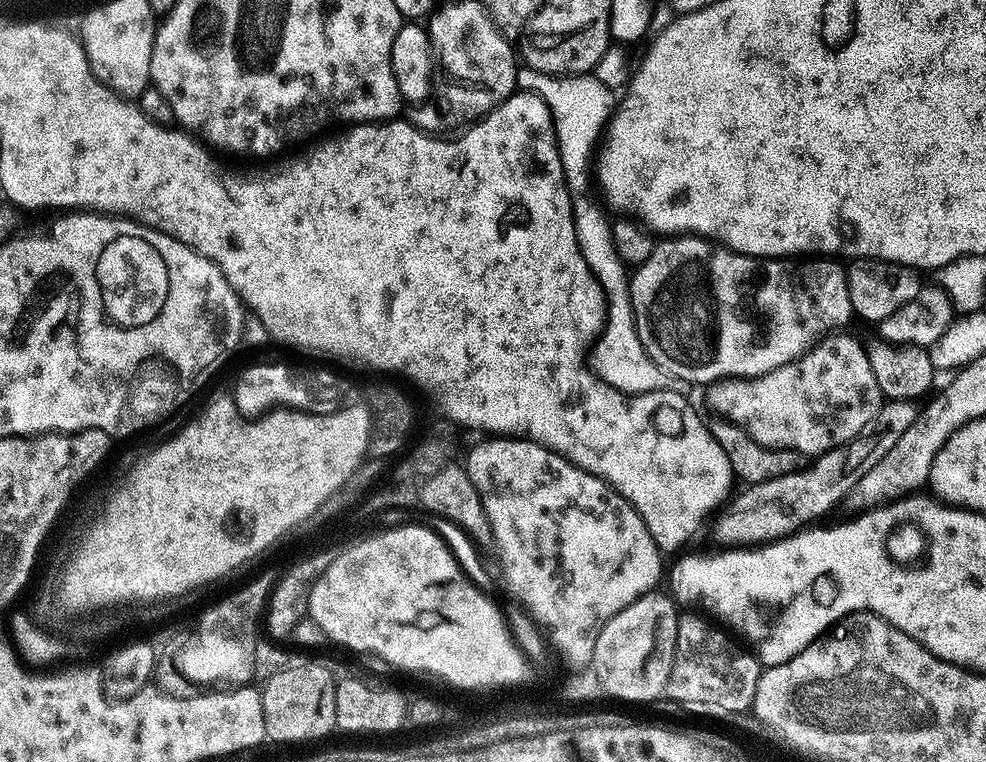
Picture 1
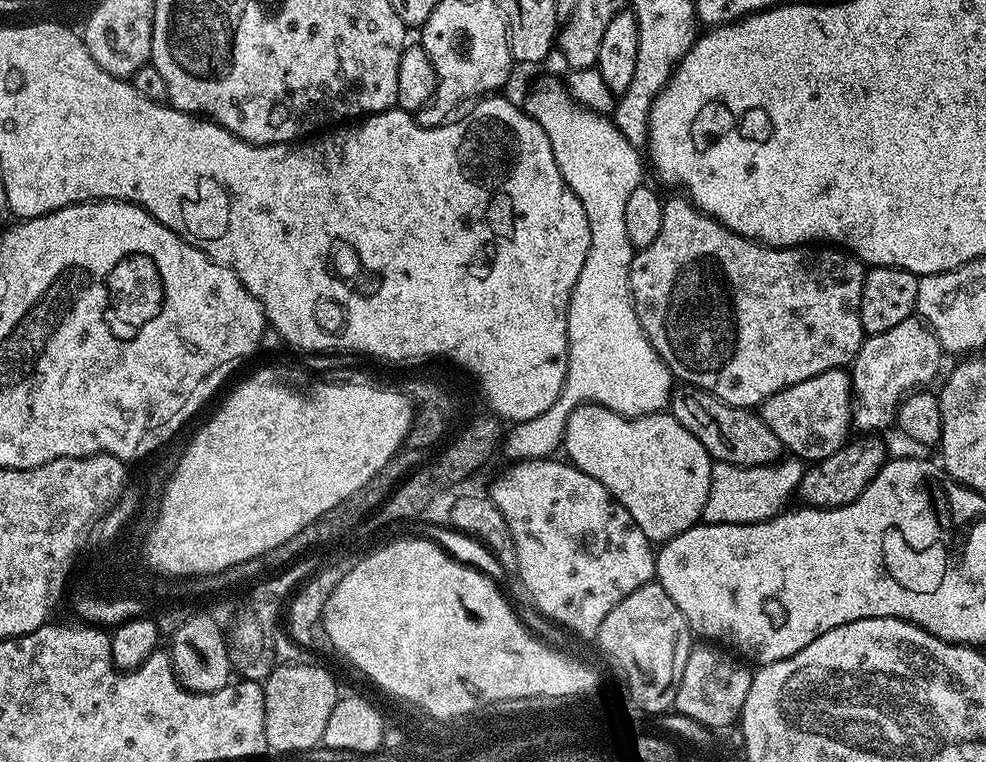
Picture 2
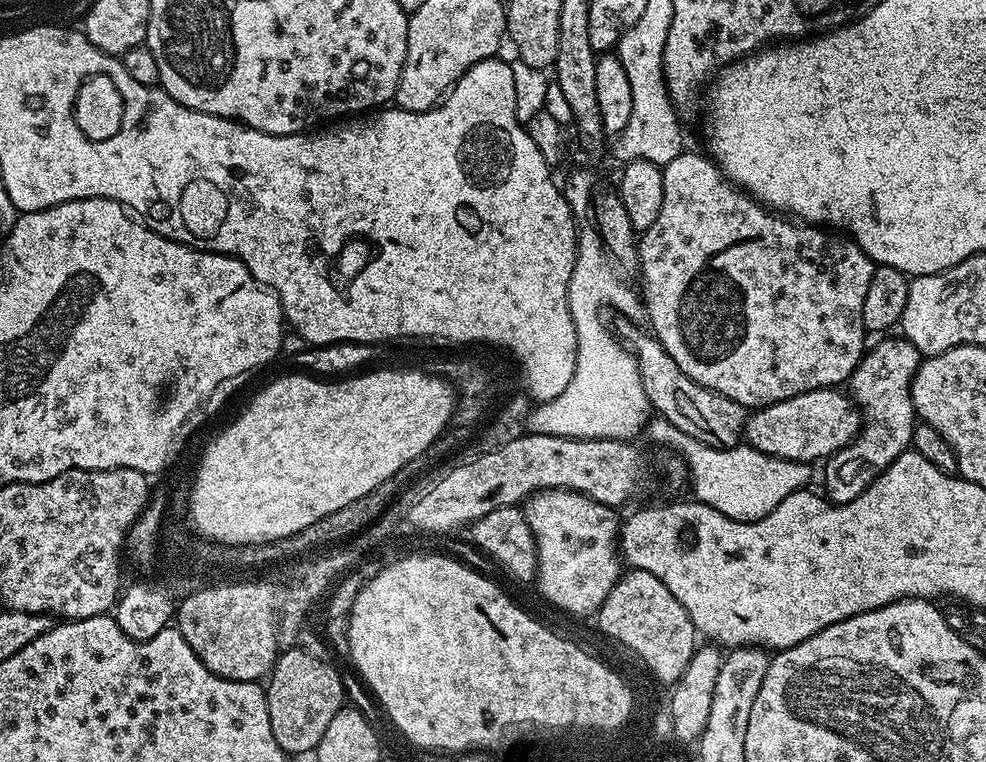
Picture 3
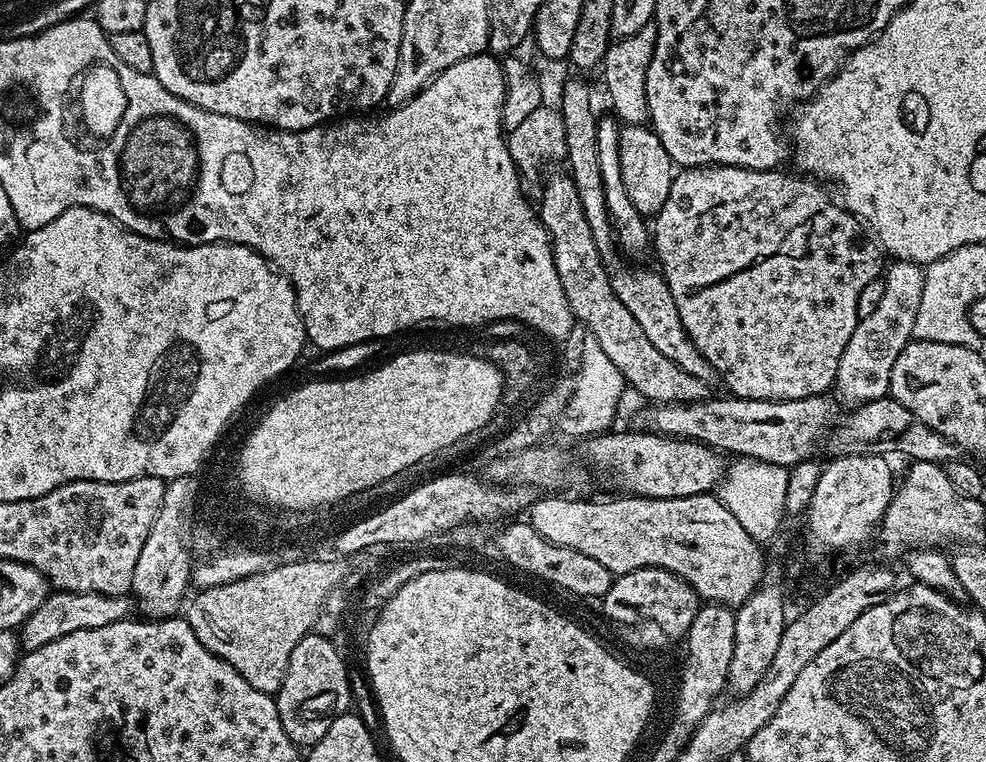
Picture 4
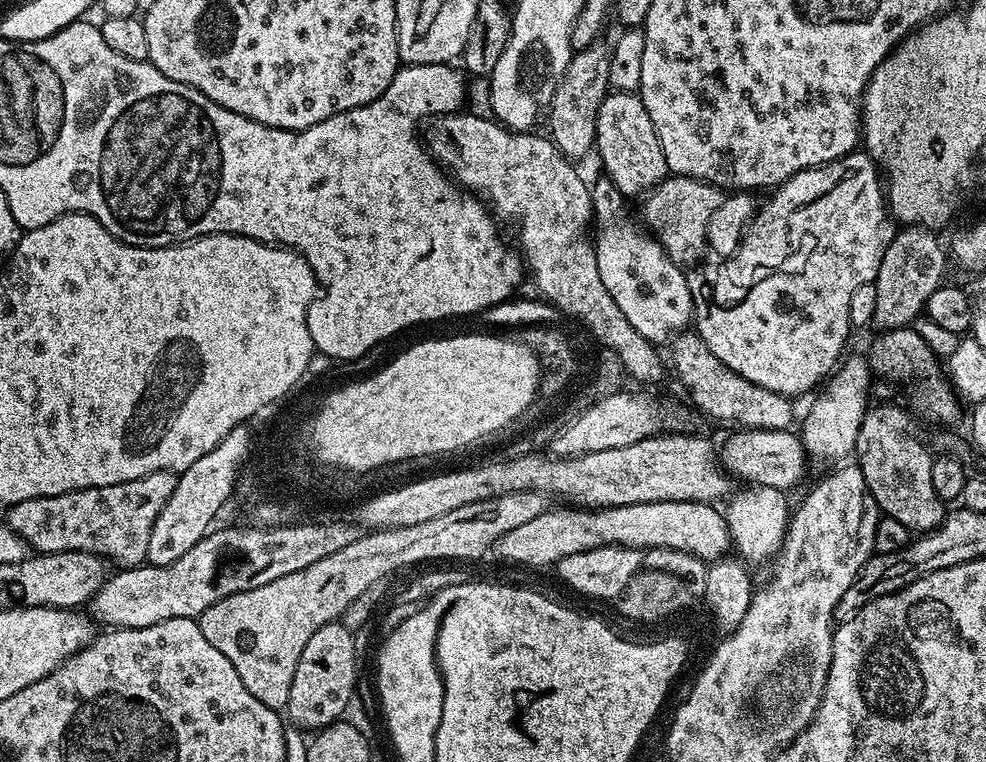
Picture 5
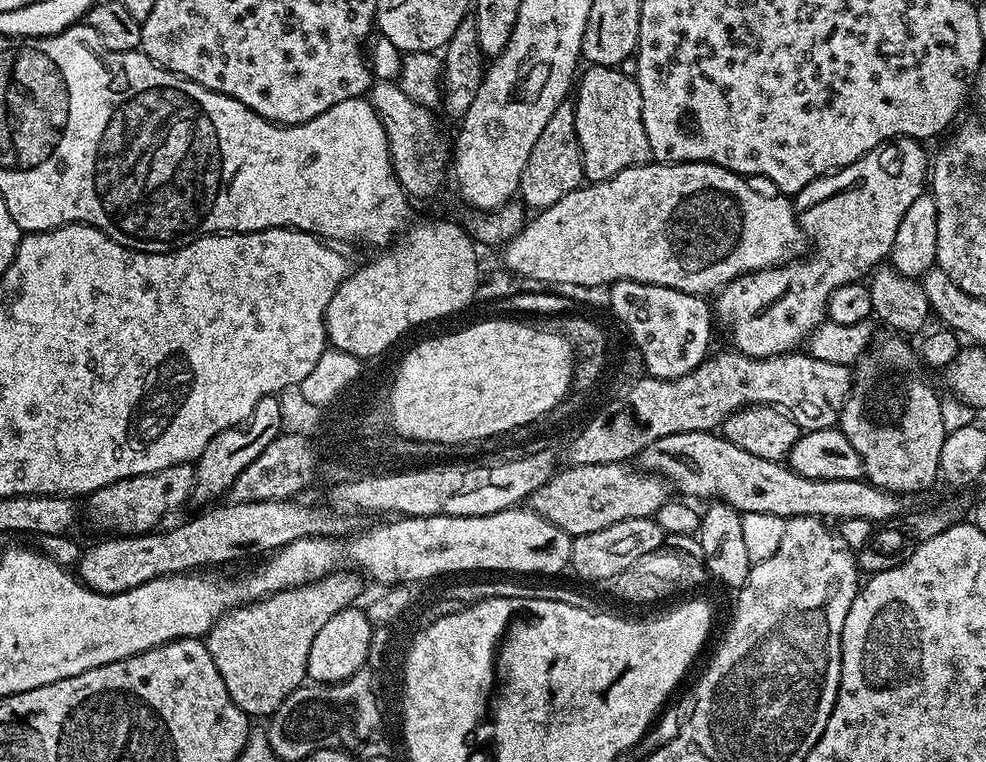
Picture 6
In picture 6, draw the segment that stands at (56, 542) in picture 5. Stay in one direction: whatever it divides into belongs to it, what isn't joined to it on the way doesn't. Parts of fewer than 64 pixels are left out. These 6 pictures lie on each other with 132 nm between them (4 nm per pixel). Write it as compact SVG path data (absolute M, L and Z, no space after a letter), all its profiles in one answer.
M191 463L175 464L166 466L166 470L131 476L110 486L102 486L87 497L88 520L100 534L139 536L142 532L159 529L165 523L164 516L189 503L195 485L196 469Z

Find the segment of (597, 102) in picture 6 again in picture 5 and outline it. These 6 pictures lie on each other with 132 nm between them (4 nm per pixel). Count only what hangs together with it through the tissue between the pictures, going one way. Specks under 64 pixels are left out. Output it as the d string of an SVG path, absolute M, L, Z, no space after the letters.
M609 91L596 119L595 155L600 155L603 175L607 176L625 198L643 197L670 175L662 142L654 134L654 122L636 92Z

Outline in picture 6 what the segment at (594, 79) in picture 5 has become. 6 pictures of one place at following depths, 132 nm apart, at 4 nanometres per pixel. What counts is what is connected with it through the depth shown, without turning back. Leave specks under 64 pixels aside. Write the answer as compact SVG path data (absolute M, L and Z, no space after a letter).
M575 103L559 104L554 114L550 114L549 120L546 121L538 142L534 142L534 150L530 150L530 158L526 158L526 170L522 170L518 193L525 209L539 210L554 206L558 198L566 198L566 194L570 194L585 183L582 150L578 146L574 126L575 113Z

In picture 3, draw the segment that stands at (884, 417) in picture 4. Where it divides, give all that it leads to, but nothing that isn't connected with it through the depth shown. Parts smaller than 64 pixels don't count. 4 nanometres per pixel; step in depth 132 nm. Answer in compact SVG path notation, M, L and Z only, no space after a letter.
M839 387L815 388L806 394L755 409L744 425L743 439L747 447L803 464L823 461L842 450L859 436L862 417L851 395L840 391L844 390Z

